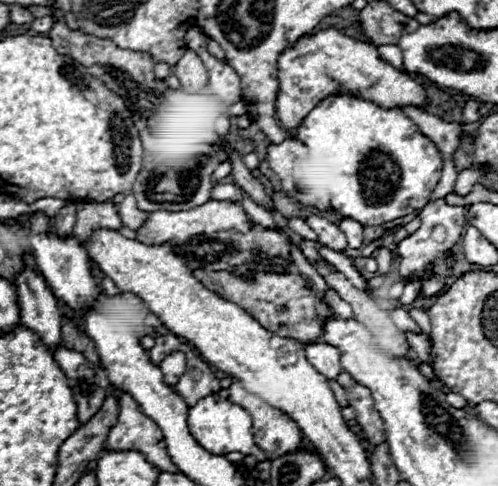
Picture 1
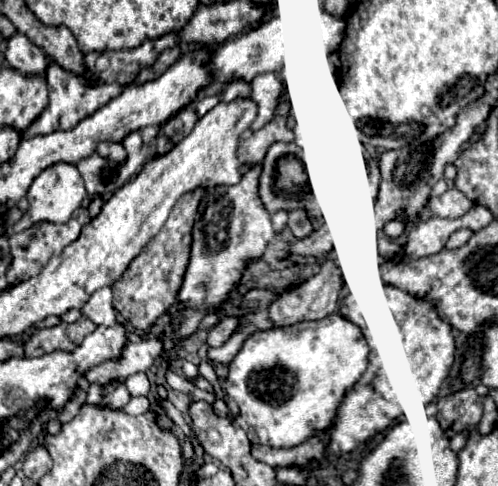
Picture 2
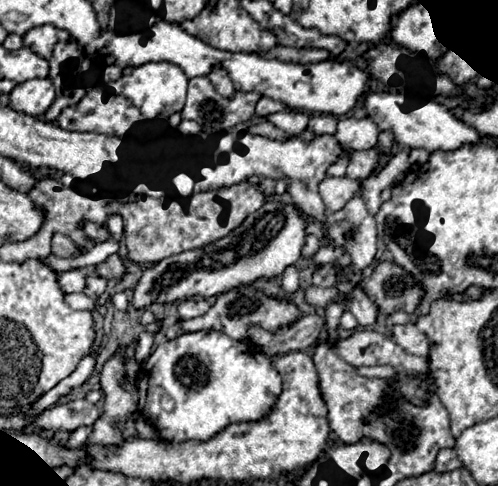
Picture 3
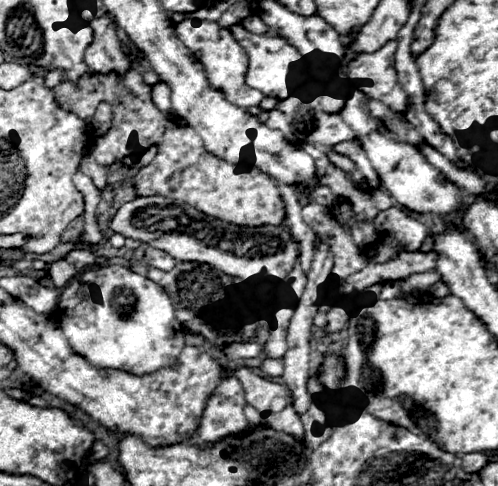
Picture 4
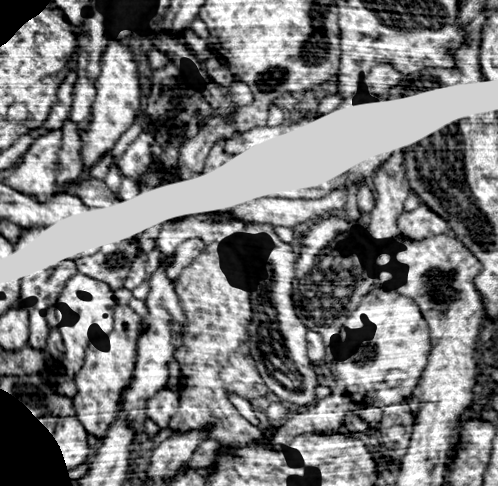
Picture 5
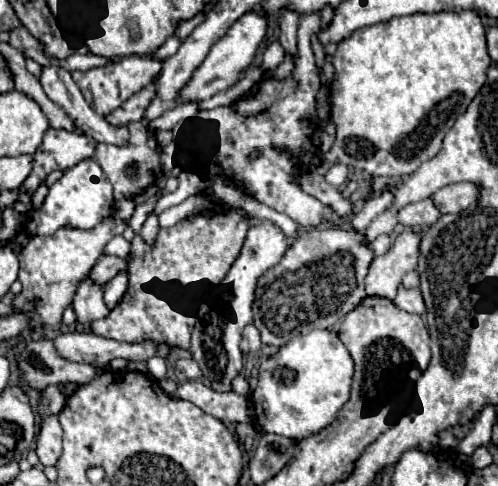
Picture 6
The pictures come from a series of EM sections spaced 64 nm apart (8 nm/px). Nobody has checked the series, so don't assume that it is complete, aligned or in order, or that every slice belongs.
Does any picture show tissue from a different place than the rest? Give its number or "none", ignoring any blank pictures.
none

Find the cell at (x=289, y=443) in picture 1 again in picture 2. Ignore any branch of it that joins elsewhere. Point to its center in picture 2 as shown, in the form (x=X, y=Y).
(x=32, y=249)

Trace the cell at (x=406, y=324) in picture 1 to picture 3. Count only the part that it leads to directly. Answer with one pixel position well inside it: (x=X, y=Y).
(x=95, y=287)

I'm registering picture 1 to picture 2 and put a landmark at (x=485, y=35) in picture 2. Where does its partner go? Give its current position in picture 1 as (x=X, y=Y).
(x=16, y=53)

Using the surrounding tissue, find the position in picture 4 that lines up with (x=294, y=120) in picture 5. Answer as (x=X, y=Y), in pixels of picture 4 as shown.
(x=313, y=335)

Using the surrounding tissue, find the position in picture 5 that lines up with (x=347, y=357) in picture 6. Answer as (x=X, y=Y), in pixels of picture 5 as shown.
(x=403, y=304)

